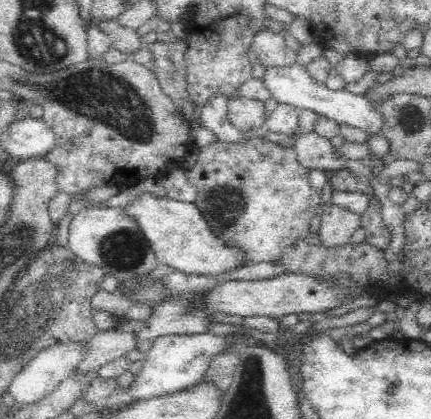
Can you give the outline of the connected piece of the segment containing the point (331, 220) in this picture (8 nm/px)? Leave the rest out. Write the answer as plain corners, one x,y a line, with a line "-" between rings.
325,202
319,210
318,241
324,248
338,248
350,243
351,236
360,225
360,218
344,208

